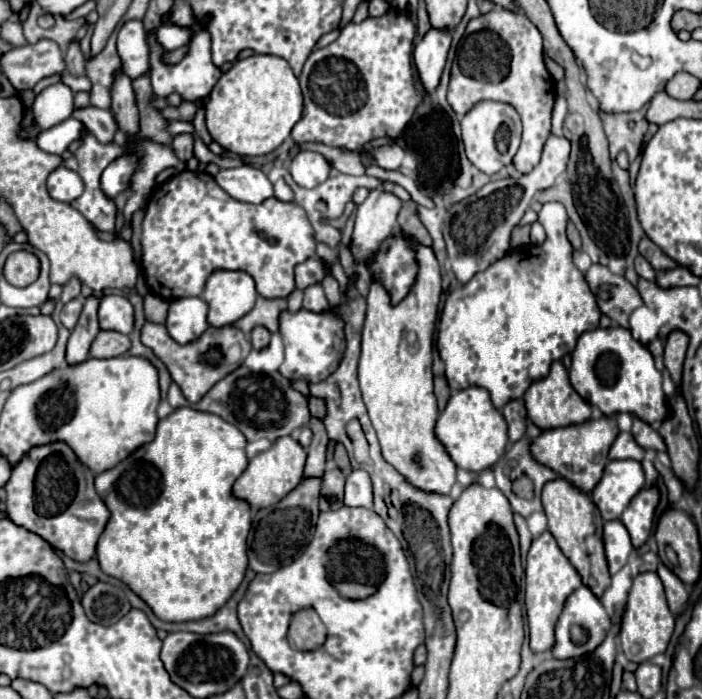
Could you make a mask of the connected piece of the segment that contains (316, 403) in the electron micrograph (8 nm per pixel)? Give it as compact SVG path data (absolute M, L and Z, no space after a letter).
M307 397L307 403L309 403L309 411L311 411L313 417L317 417L317 419L323 419L325 417L325 401L323 399Z

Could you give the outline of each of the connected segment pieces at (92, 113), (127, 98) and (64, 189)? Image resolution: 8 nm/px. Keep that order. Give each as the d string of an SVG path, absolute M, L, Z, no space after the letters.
M87 105L87 107L79 107L73 111L73 117L79 119L101 143L109 143L113 141L113 135L115 135L115 119L111 115L111 111L107 109L97 109L93 105Z
M123 71L115 73L115 81L111 85L111 111L117 115L117 123L125 131L125 135L137 133L135 93L131 79Z
M61 165L55 171L51 171L51 175L47 179L47 191L53 199L71 203L73 199L77 199L83 193L83 181L79 179L79 175L75 171Z

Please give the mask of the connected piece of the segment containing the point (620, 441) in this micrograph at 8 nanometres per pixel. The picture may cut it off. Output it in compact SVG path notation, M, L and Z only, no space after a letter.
M619 433L617 439L611 445L609 459L635 459L635 461L641 461L643 459L643 449L635 443L631 433Z

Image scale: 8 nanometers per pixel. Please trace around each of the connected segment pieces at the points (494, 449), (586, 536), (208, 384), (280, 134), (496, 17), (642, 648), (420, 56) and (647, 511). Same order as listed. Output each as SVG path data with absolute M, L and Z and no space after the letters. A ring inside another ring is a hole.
M467 387L467 389L455 391L445 411L437 419L435 433L439 441L445 445L455 465L469 471L481 471L485 467L495 465L497 459L505 453L507 441L509 441L507 421L495 409L495 405L489 399L489 391L483 387Z
M557 477L545 483L541 499L543 511L549 521L549 531L557 539L561 551L583 577L583 585L587 585L597 597L601 597L603 591L609 587L611 577L607 571L607 559L603 551L603 519L595 503L591 503L591 495L577 489L571 481Z
M145 321L145 325L141 327L141 343L145 347L149 347L165 363L171 379L181 387L181 391L183 391L183 395L187 397L189 403L197 403L217 381L221 381L231 371L235 371L243 363L247 353L251 351L251 343L243 335L243 331L239 331L233 325L225 325L225 327L219 327L219 329L217 327L207 327L207 331L203 335L199 335L195 341L191 341L187 345L179 345L169 337L165 325ZM233 347L241 349L241 357L235 359L235 361L229 361L227 355L231 353Z
M251 55L221 75L207 99L207 131L225 151L239 157L261 157L275 151L301 119L303 97L289 63L275 55Z
M495 7L493 11L469 21L457 51L447 89L449 105L457 115L465 115L483 99L511 103L523 121L523 139L517 155L513 157L513 165L521 173L533 171L551 133L551 109L555 101L555 83L543 63L539 29L527 19L527 15L523 15L523 11Z
M639 573L633 579L633 585L631 585L631 591L627 597L627 605L623 611L621 627L619 627L621 651L633 663L649 661L651 657L665 653L669 639L673 635L673 627L675 627L675 619L667 607L661 579L657 577L657 573Z
M433 27L415 45L413 59L419 71L421 83L429 93L435 91L435 87L439 85L449 45L451 45L451 31L433 29Z
M655 487L641 489L621 515L621 523L627 527L635 549L639 549L651 535L657 503L659 503L659 491Z

